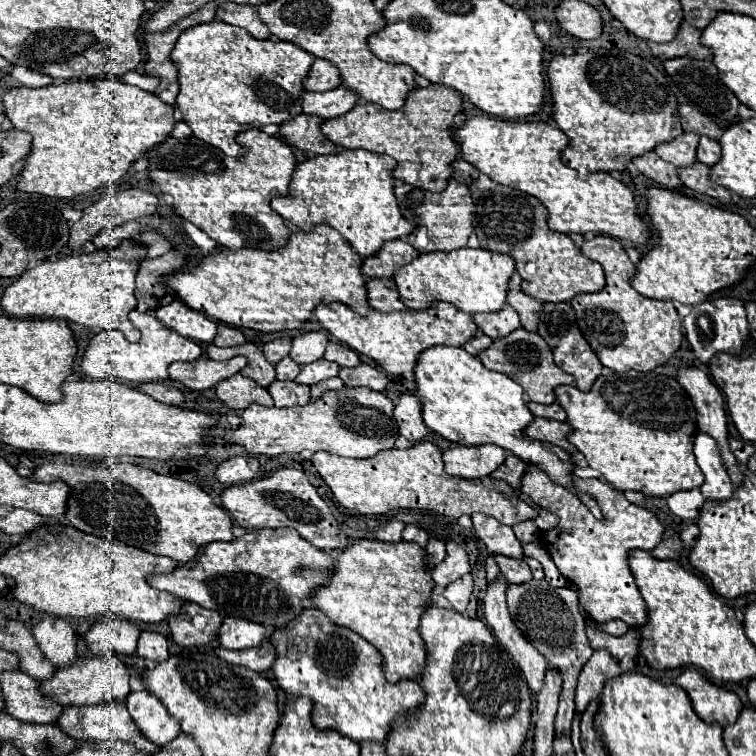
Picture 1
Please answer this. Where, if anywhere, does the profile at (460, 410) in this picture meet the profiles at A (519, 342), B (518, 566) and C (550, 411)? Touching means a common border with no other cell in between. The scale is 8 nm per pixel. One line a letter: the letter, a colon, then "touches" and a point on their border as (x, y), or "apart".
A: touches (506, 375)
B: apart
C: touches (529, 410)

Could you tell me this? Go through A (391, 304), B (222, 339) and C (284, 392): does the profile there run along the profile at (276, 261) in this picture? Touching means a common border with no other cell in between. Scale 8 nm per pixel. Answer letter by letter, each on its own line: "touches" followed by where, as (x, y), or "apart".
A: touches (367, 294)
B: touches (229, 325)
C: apart

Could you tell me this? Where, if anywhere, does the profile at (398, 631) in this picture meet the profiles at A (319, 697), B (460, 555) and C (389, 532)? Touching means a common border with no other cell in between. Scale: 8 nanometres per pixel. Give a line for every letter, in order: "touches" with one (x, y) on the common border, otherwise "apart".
A: touches (366, 641)
B: touches (432, 576)
C: touches (387, 542)

